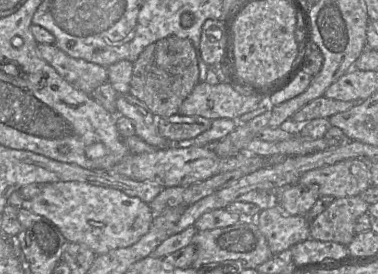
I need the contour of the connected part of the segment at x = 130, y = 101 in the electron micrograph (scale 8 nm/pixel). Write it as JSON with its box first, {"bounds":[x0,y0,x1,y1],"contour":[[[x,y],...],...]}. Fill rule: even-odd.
{"bounds":[116,92,170,149],"contour":[[[130,92],[118,95],[116,107],[118,114],[131,119],[135,127],[136,136],[147,144],[156,149],[170,145],[158,130],[157,117]]]}

